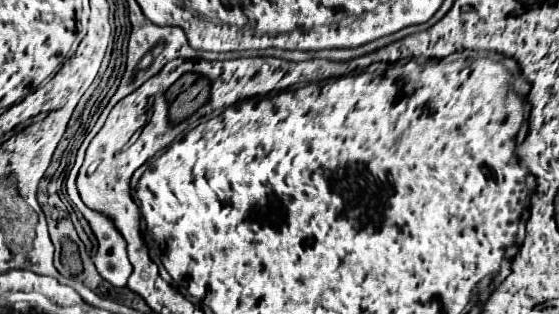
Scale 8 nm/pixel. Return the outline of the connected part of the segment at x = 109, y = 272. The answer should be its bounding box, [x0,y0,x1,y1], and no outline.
[67,157,131,287]

